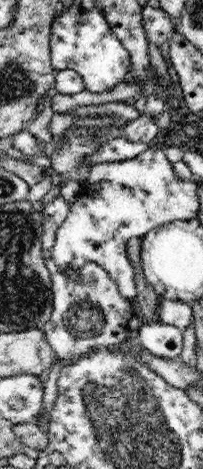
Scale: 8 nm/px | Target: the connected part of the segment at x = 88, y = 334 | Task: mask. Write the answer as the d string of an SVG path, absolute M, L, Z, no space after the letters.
M59 194L51 204L43 206L42 215L44 216L44 233L42 233L42 247L40 253L44 258L45 265L49 270L53 292L53 311L50 315L50 321L45 323L41 331L45 333L45 339L53 348L56 354L56 361L52 361L52 367L48 371L48 380L44 382L43 397L43 417L38 420L38 426L44 430L48 429L48 421L54 409L54 403L59 396L57 390L57 381L59 371L62 369L62 362L69 360L76 354L84 354L92 348L98 349L103 347L108 349L133 337L140 328L140 319L136 315L135 305L127 301L120 294L118 284L116 284L110 275L102 266L87 266L83 270L83 278L78 280L70 280L73 275L62 274L60 269L56 268L51 258L52 246L55 242L60 225L64 223L64 219L70 211L70 204L64 200Z

